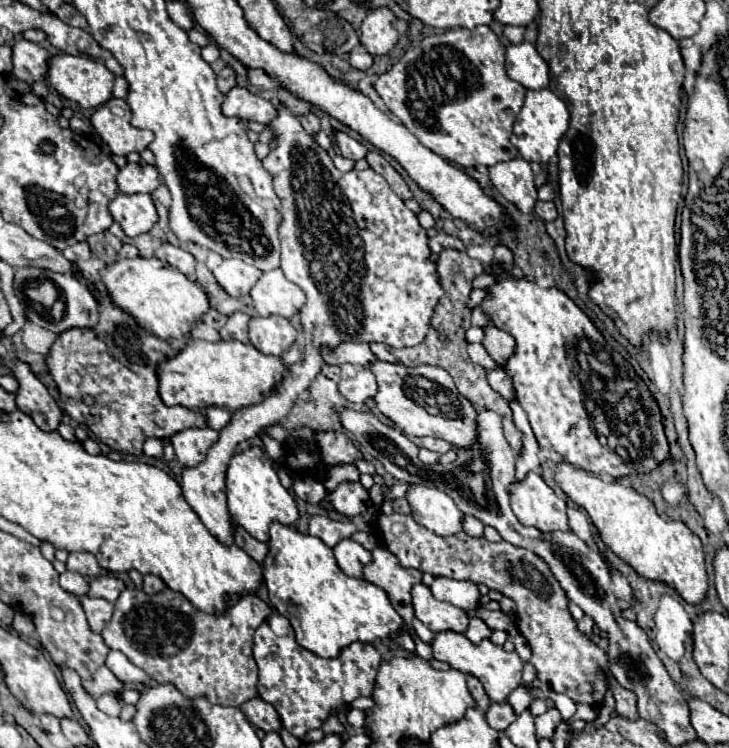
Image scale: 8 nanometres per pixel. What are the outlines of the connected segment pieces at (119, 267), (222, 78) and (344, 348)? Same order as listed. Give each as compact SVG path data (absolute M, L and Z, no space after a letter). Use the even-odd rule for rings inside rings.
M116 259L114 263L100 269L102 291L118 305L122 311L130 313L142 329L154 333L156 337L176 337L182 339L190 333L192 325L208 311L208 297L200 285L190 281L178 269L162 263L160 259Z
M224 67L224 69L218 73L218 89L226 95L234 85L236 85L236 73L234 73L230 67Z
M342 343L334 347L332 351L328 347L320 349L320 357L328 365L342 365L342 363L352 363L352 365L370 365L376 357L370 351L368 343Z

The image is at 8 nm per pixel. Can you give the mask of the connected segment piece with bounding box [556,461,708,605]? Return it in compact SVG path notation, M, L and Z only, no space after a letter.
M558 463L556 481L562 491L582 509L588 511L602 541L628 565L632 565L642 577L654 581L666 581L672 585L688 603L696 605L706 597L708 577L704 565L704 551L700 539L682 523L662 519L652 501L632 487L618 483L606 483L586 471L576 469L570 463Z

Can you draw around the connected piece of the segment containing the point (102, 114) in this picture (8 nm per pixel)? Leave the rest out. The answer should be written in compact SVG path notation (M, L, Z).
M116 97L100 105L90 117L94 131L108 143L114 155L128 155L132 151L140 153L154 139L150 131L134 129L130 125L130 117L132 117L132 111L126 105L126 101Z

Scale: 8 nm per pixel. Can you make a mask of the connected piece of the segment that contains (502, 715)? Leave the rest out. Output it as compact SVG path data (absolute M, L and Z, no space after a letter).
M492 703L490 709L484 713L484 717L486 717L488 725L496 731L504 731L516 719L516 715L508 703Z

